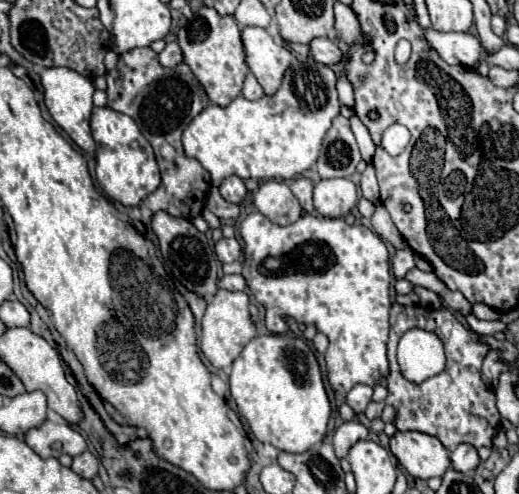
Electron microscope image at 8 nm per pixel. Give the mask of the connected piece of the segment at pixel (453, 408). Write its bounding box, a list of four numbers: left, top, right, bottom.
[385,306,499,450]

